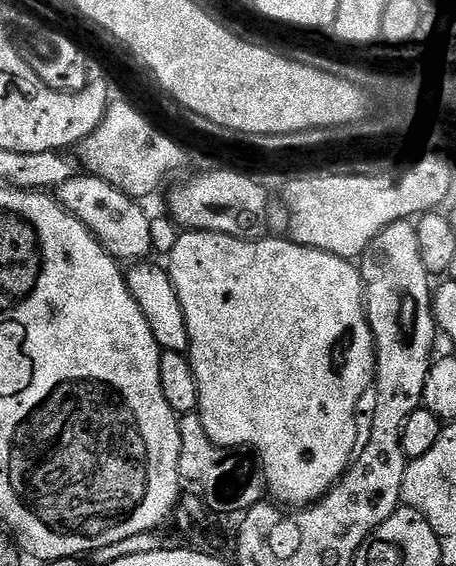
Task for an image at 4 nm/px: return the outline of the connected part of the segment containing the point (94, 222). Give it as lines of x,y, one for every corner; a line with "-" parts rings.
76,175
59,186
57,200
67,212
73,214
81,223
85,223
88,231
99,240
101,247
105,247
111,257
123,263
139,263
150,258
147,256
152,256
149,213
139,206
142,204
136,198
117,191
113,183
105,183
105,179
100,177

